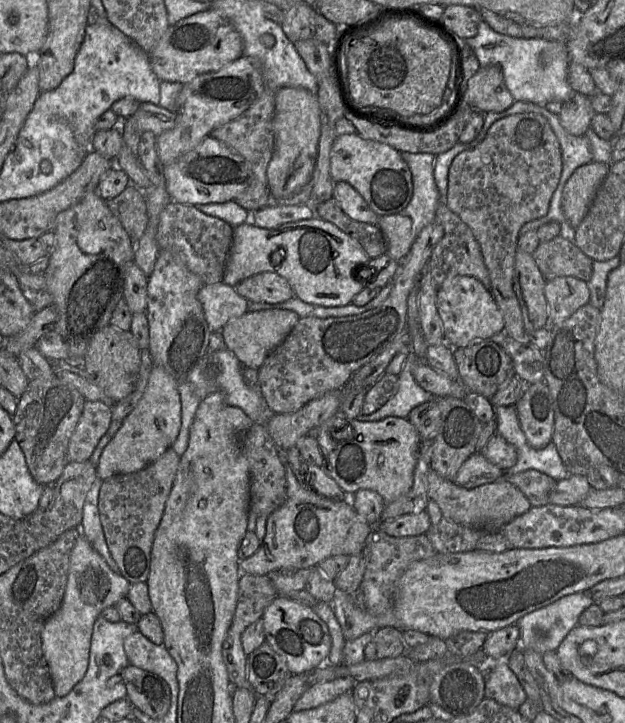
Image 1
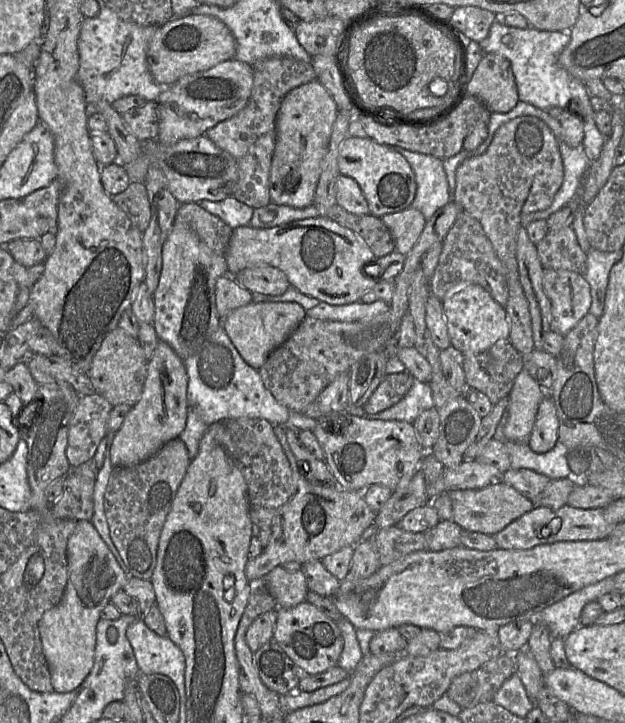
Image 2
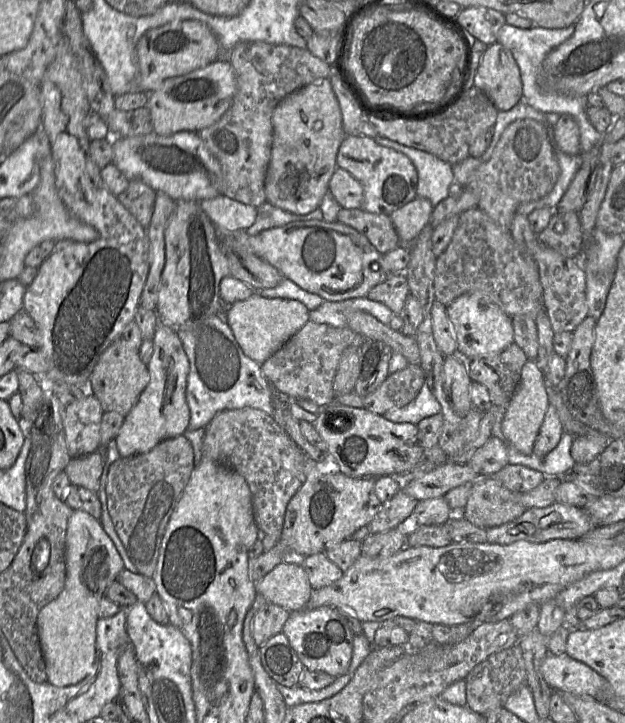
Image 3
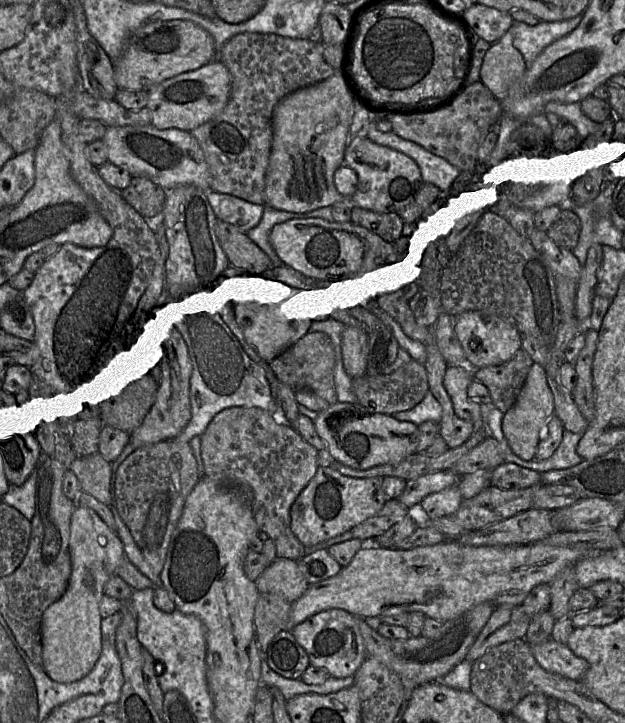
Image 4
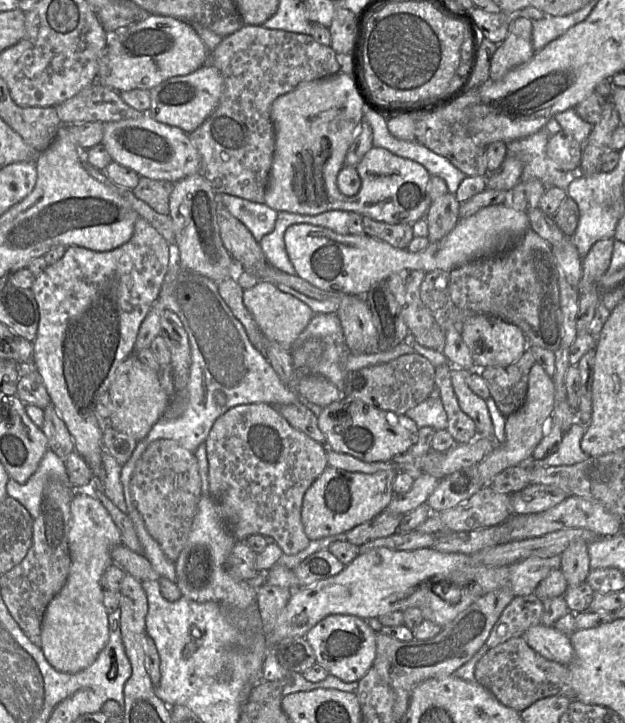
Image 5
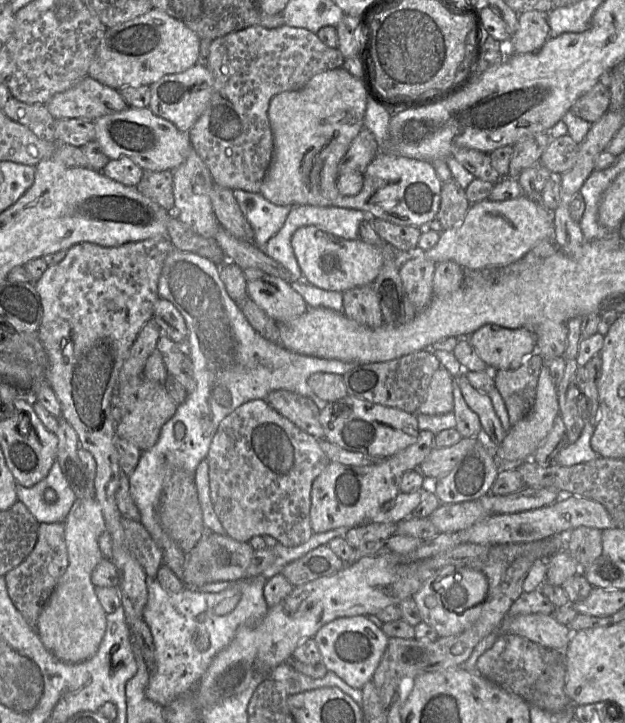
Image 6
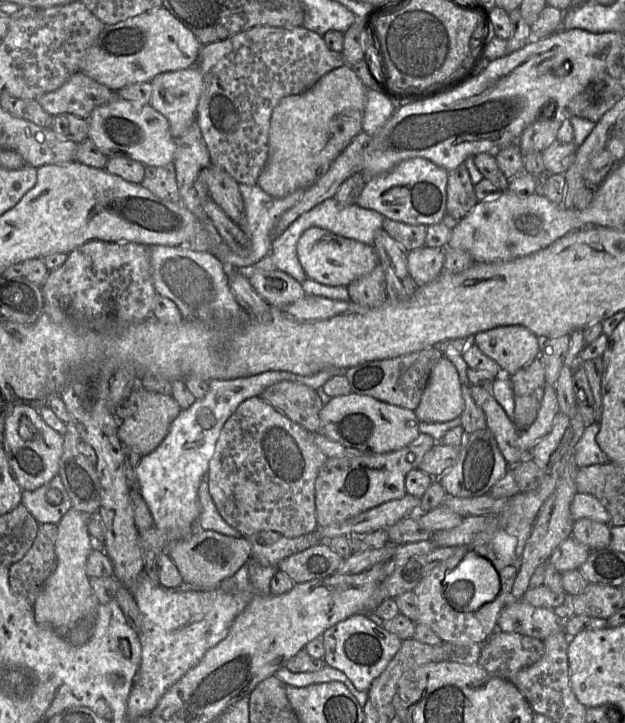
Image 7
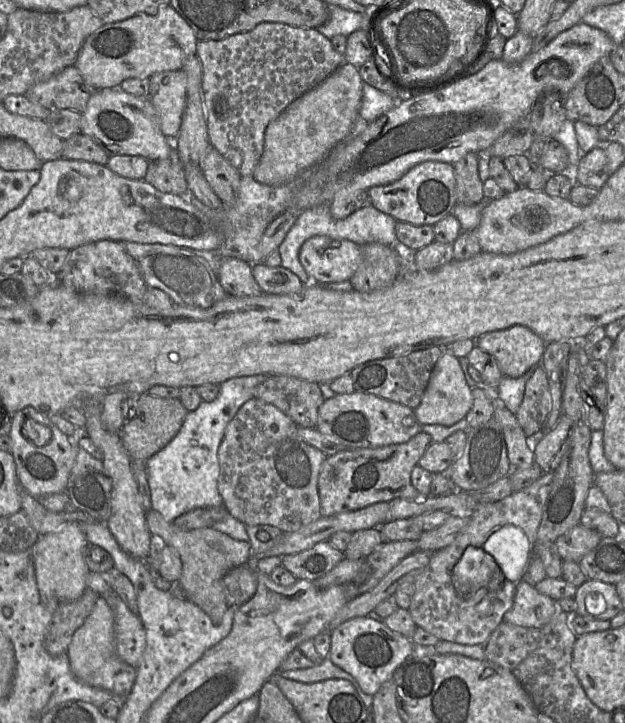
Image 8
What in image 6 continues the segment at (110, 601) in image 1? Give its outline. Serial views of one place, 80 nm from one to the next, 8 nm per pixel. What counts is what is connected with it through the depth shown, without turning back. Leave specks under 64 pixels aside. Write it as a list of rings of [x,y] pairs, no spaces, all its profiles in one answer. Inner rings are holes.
[[[77,498],[65,520],[68,566],[41,610],[37,633],[42,644],[60,661],[76,664],[93,657],[106,630],[106,612],[91,581],[91,574],[104,557],[98,539],[106,530],[100,504],[95,498]]]

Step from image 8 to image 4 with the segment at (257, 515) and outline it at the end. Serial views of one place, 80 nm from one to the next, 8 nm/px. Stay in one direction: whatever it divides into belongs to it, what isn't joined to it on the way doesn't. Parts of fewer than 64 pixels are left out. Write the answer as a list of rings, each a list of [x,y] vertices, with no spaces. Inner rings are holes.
[[[231,407],[222,410],[214,416],[205,432],[201,436],[201,457],[204,463],[205,476],[213,480],[215,483],[223,486],[243,486],[248,487],[252,492],[252,512],[254,520],[259,529],[259,538],[264,542],[268,536],[273,540],[276,546],[276,555],[278,559],[290,559],[298,561],[305,556],[306,547],[293,534],[290,527],[290,509],[298,495],[307,486],[310,480],[315,476],[319,468],[319,451],[307,443],[302,436],[289,424],[287,424],[284,417],[280,418],[280,409],[278,408],[276,414],[269,414],[268,412],[257,407]]]

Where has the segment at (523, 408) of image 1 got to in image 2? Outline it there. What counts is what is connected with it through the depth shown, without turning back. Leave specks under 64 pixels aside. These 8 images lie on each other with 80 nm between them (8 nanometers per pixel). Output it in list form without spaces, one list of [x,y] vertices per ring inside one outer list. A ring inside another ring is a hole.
[[[544,396],[539,404],[528,445],[536,453],[550,451],[558,442],[559,421],[552,397]]]

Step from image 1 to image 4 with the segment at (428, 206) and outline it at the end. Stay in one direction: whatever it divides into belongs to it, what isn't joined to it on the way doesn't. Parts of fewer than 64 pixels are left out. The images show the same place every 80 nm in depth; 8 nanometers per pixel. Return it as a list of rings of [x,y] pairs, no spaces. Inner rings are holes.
[[[370,113],[371,121],[367,137],[372,142],[399,151],[418,165],[421,178],[425,184],[437,186],[445,196],[452,196],[454,182],[462,173],[458,168],[450,164],[444,158],[436,156],[422,146],[405,140],[394,132],[382,132],[377,127],[374,113]]]

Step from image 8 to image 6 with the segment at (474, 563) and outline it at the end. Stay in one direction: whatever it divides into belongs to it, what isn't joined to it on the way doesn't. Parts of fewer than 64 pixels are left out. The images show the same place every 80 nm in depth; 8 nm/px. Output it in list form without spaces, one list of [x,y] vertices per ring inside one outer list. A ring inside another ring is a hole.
[[[461,567],[456,570],[454,575],[450,575],[450,578],[452,579],[453,576],[455,576],[457,580],[462,579],[457,581],[458,587],[456,591],[462,591],[464,599],[463,604],[458,605],[459,608],[454,611],[464,612],[486,599],[489,585],[487,577],[480,569]]]

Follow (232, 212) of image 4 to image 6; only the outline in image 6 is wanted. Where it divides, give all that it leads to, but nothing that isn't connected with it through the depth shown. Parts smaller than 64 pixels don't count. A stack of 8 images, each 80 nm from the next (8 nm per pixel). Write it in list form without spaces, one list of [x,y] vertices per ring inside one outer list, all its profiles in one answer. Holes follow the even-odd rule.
[[[233,190],[243,216],[254,233],[253,243],[263,250],[267,241],[283,226],[292,206],[278,206],[266,200],[260,193]]]

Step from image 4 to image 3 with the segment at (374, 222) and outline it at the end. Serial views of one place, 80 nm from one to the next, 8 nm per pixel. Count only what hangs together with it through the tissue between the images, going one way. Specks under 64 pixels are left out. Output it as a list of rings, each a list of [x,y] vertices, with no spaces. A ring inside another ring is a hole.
[[[341,208],[337,221],[365,235],[381,254],[400,246],[398,234],[388,215],[370,213],[361,208]]]

